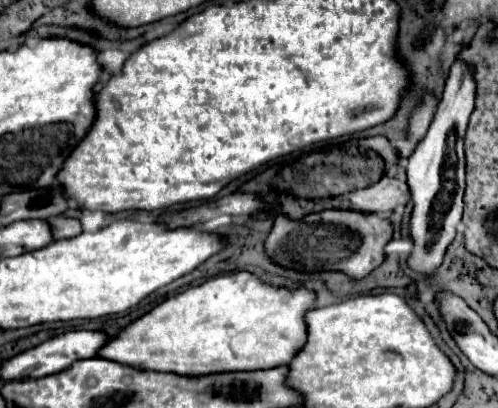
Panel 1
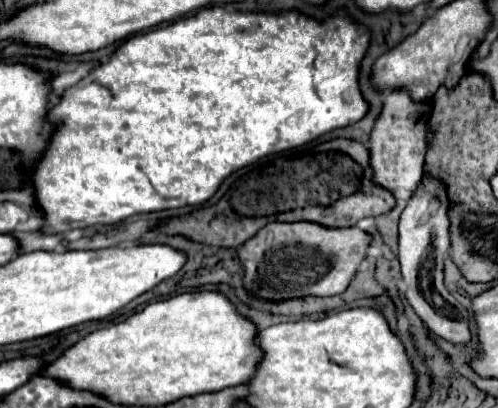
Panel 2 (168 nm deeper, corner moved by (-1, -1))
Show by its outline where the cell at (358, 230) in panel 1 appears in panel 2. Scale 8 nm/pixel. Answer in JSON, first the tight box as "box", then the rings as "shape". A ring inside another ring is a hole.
{"box":[239,222,373,300],"shape":[[[271,222],[259,234],[239,246],[239,258],[245,264],[247,290],[269,298],[285,300],[297,296],[335,296],[347,290],[349,282],[367,256],[373,236],[351,228],[327,228],[315,222]]]}

